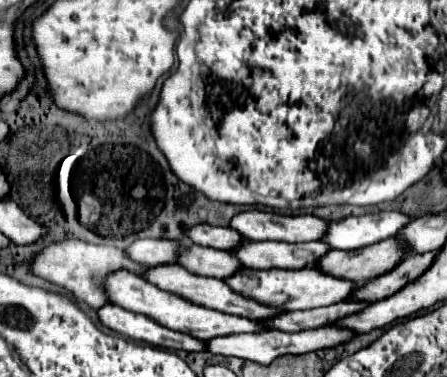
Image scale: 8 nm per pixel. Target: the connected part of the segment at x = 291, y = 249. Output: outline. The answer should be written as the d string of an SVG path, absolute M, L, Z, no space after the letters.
M248 242L248 248L232 252L240 258L246 268L256 270L302 270L316 266L322 256L332 248L324 242L306 242L306 244L284 244L284 242Z

